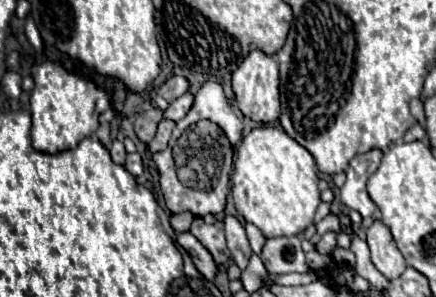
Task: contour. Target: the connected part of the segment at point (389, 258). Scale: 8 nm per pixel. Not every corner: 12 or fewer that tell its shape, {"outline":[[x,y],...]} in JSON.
{"outline":[[380,219],[368,229],[374,267],[388,281],[406,261]]}

